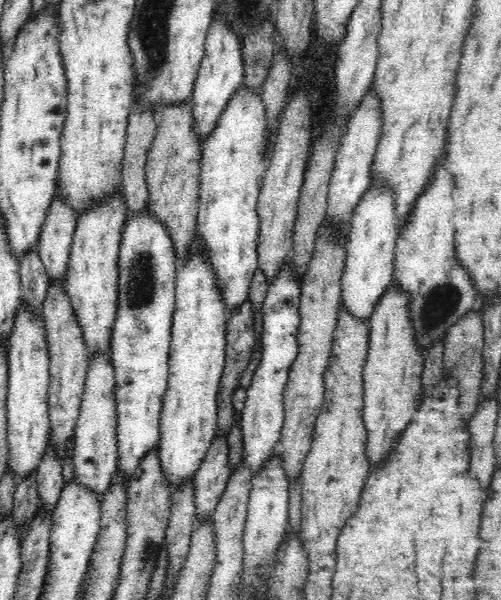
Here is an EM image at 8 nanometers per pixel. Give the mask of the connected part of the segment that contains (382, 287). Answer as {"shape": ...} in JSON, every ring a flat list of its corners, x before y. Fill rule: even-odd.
{"shape":[[371,184,352,214,351,230,344,246,347,253,341,278,342,302,353,320,371,320,375,306,387,292,388,284,393,282,397,241,393,194,388,188,373,188]]}

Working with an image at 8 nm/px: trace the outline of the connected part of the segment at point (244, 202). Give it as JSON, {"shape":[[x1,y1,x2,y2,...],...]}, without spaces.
{"shape":[[243,84,228,102,220,118,216,130,201,153,200,190,197,195,196,230,203,250,215,272,215,281,221,297,230,314,238,312,244,302,248,301,250,282,256,274,257,234,260,230,260,219,257,216,257,204,260,194,262,178,268,168,268,158,263,156,267,142,268,123,266,123,266,109,263,105,261,91,255,88,244,88]]}

